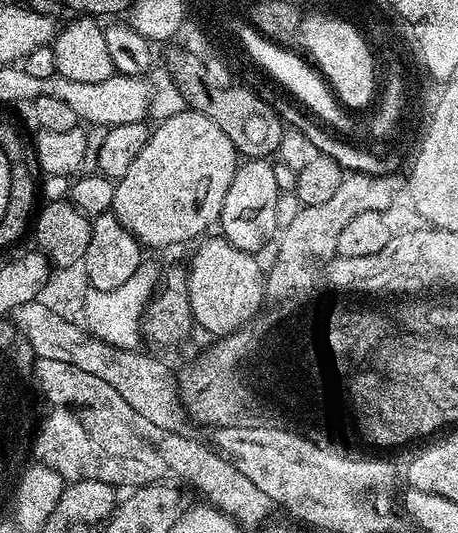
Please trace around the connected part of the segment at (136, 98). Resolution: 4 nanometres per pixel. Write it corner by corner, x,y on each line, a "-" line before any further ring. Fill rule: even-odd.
115,73
105,81
85,84
68,81
62,76
52,78
34,77
34,91
40,96
57,97
72,107
79,118
93,126
112,127
120,124
141,122
149,112
150,87
141,76
119,75

